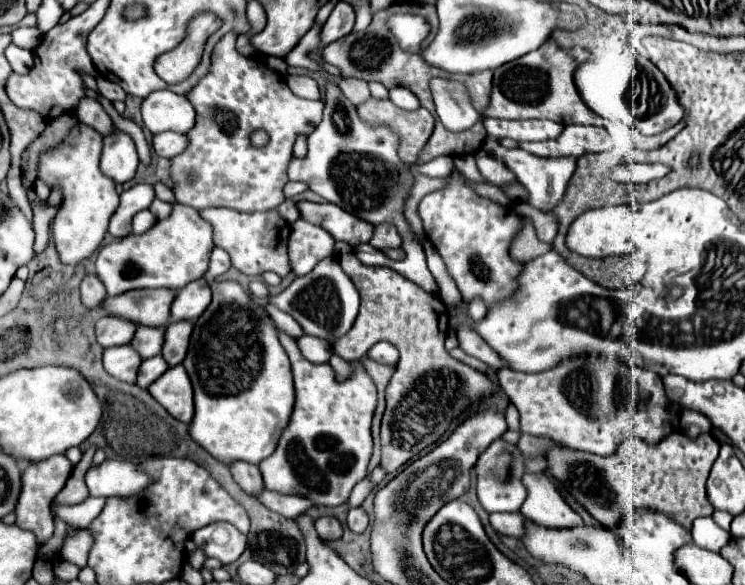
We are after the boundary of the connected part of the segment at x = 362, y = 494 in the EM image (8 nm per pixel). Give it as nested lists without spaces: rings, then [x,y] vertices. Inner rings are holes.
[[[364,479],[364,481],[360,481],[356,487],[354,487],[354,491],[352,491],[352,497],[350,497],[350,507],[356,507],[356,505],[362,505],[362,501],[368,497],[368,493],[370,491],[374,491],[374,487],[376,487],[376,483],[372,483],[370,479]]]

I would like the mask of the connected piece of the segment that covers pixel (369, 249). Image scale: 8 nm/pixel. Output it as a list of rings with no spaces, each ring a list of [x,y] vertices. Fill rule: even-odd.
[[[332,81],[326,83],[326,99],[324,99],[324,119],[314,129],[314,133],[308,137],[308,155],[304,159],[292,159],[288,167],[290,181],[304,181],[310,185],[314,193],[318,193],[322,199],[342,207],[344,211],[368,219],[370,223],[392,223],[400,237],[404,239],[406,259],[404,261],[392,261],[389,265],[387,257],[381,251],[372,247],[369,243],[360,244],[354,248],[354,252],[361,262],[369,266],[385,266],[396,269],[406,279],[420,285],[426,293],[438,295],[438,283],[434,281],[432,273],[426,267],[426,255],[422,251],[420,241],[416,241],[416,235],[410,227],[410,223],[404,217],[404,205],[410,197],[414,175],[428,175],[428,177],[442,177],[452,173],[452,159],[450,157],[436,157],[422,165],[408,165],[398,157],[398,133],[392,131],[388,125],[368,125],[360,119],[356,113],[356,107],[344,99],[340,87]]]

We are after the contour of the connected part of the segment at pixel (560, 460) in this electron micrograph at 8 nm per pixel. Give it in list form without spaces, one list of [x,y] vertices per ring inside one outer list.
[[[674,431],[654,447],[640,439],[628,439],[612,457],[588,455],[568,447],[554,447],[554,451],[550,451],[548,471],[604,527],[614,527],[620,523],[624,517],[624,507],[634,505],[666,511],[690,529],[694,519],[714,513],[714,507],[710,507],[710,501],[706,501],[706,479],[718,451],[720,443],[712,433],[690,439],[682,431]]]

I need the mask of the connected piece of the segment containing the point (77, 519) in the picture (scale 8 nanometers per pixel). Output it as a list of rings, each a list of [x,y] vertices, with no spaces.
[[[88,497],[78,505],[52,505],[52,511],[58,519],[62,519],[74,529],[88,529],[90,523],[104,509],[104,503],[106,499],[102,497]]]

